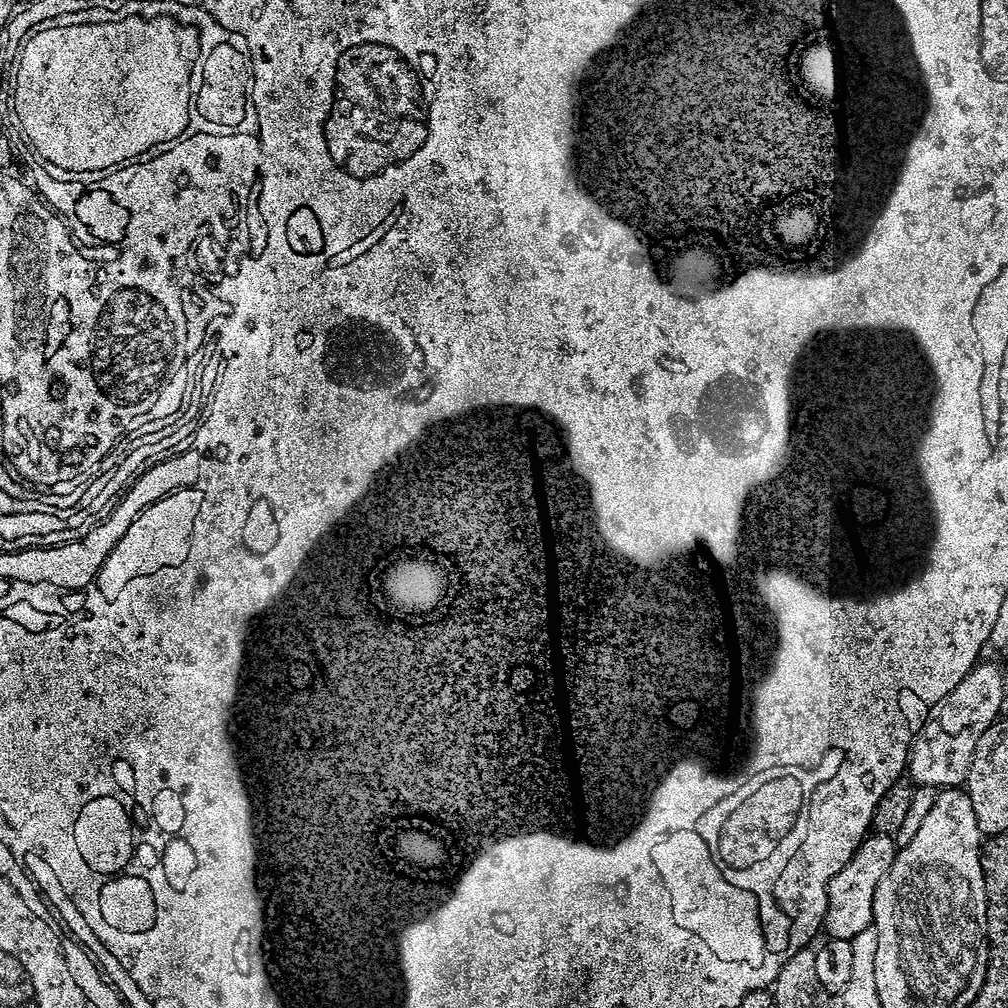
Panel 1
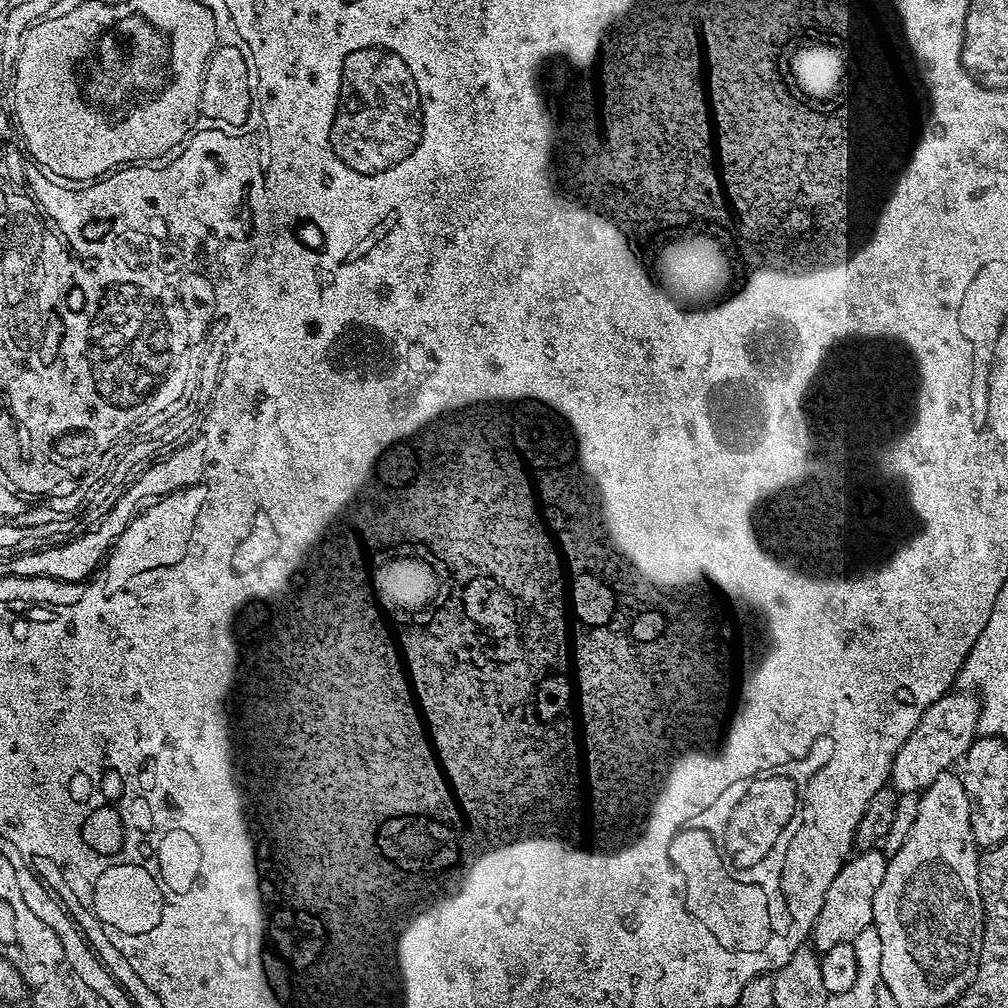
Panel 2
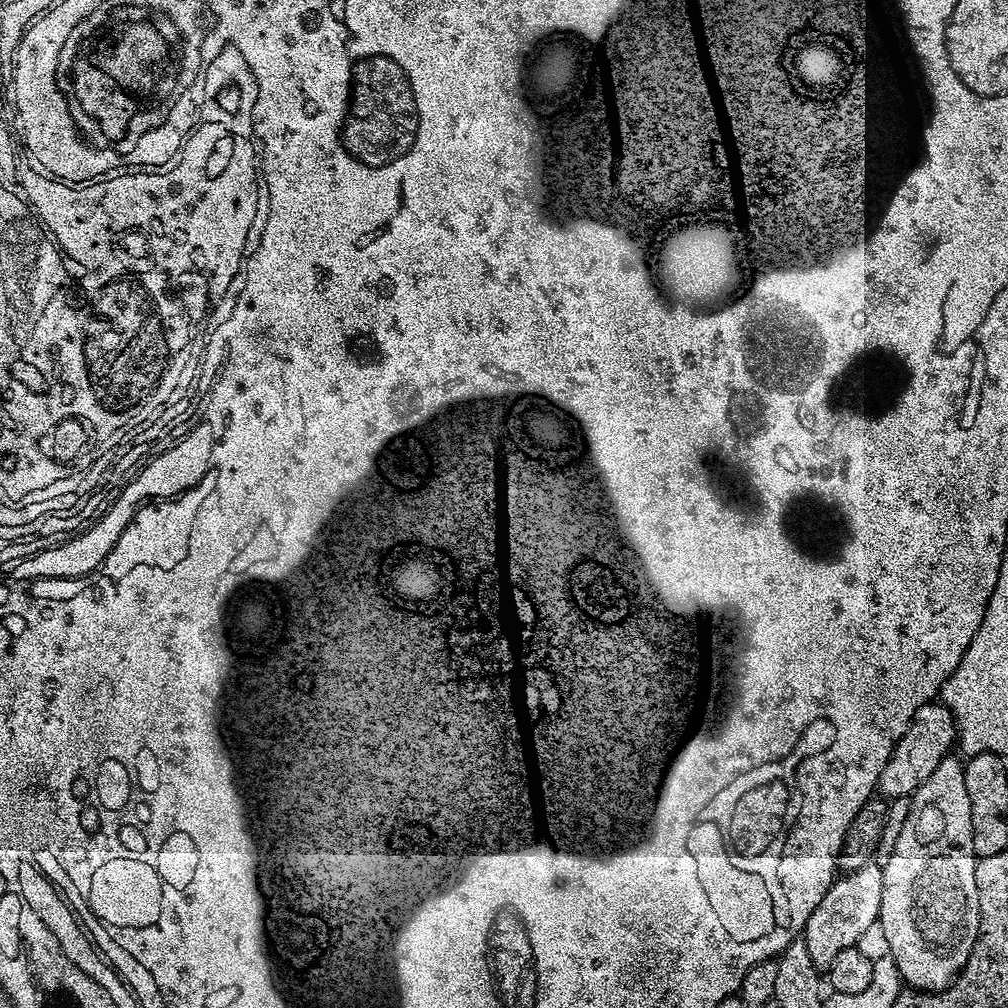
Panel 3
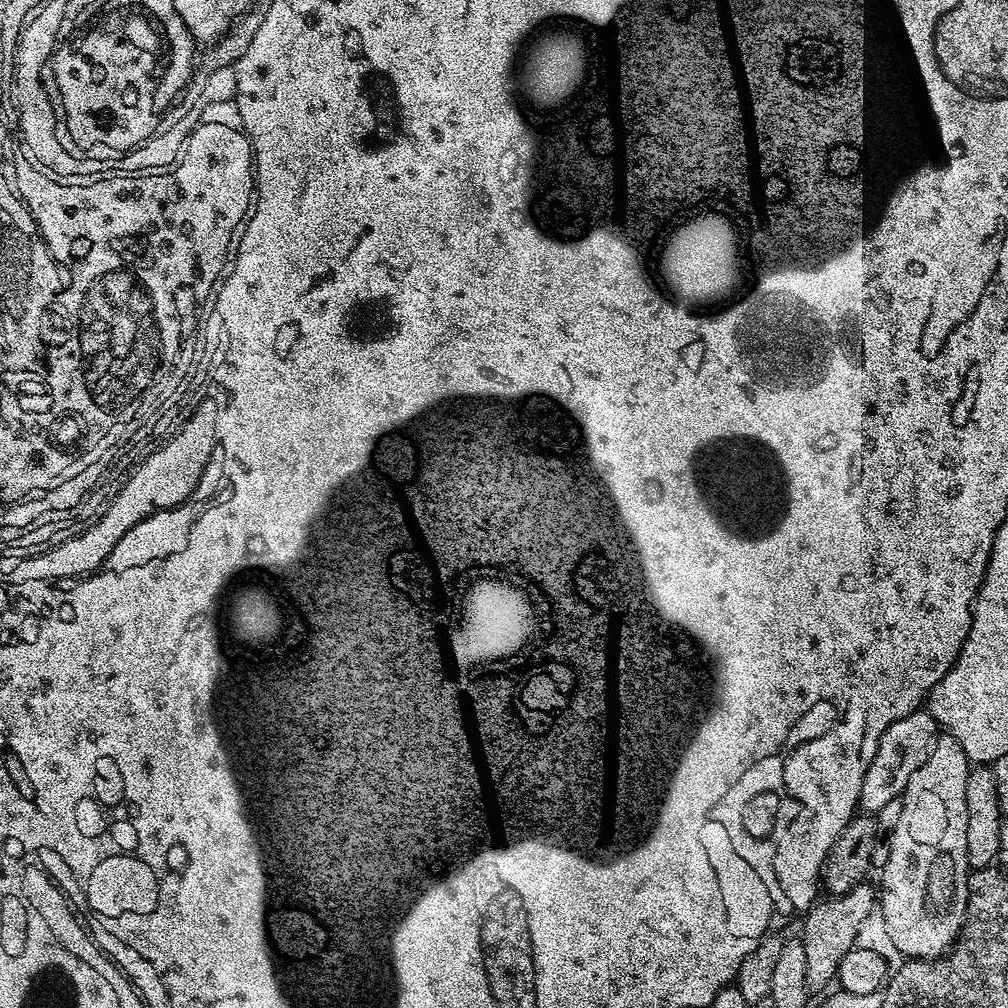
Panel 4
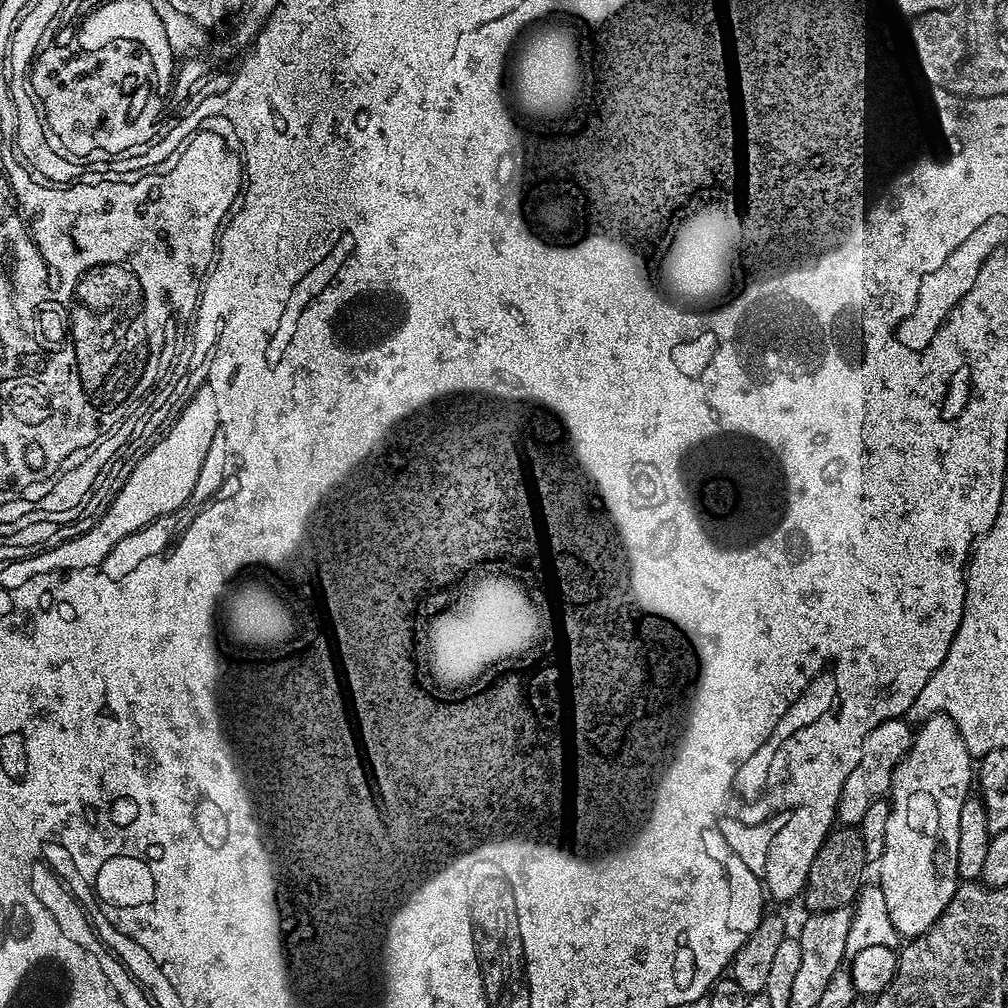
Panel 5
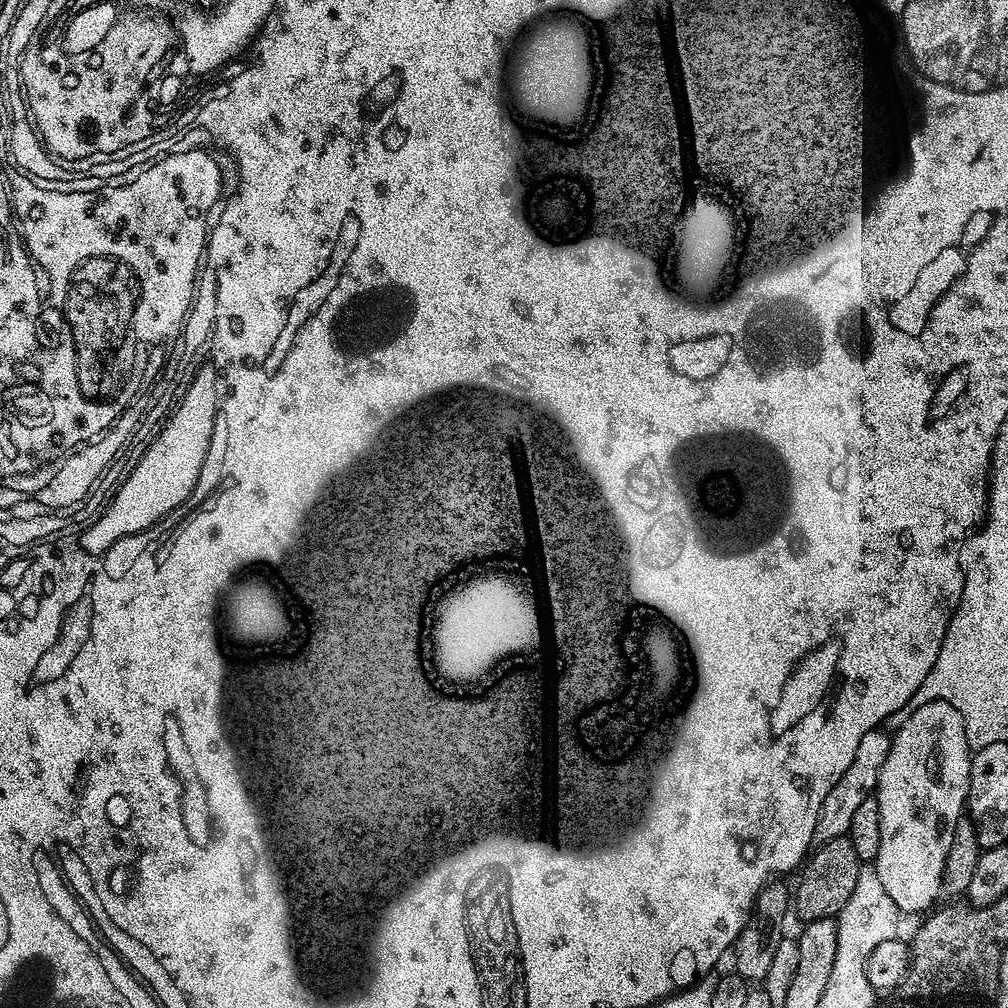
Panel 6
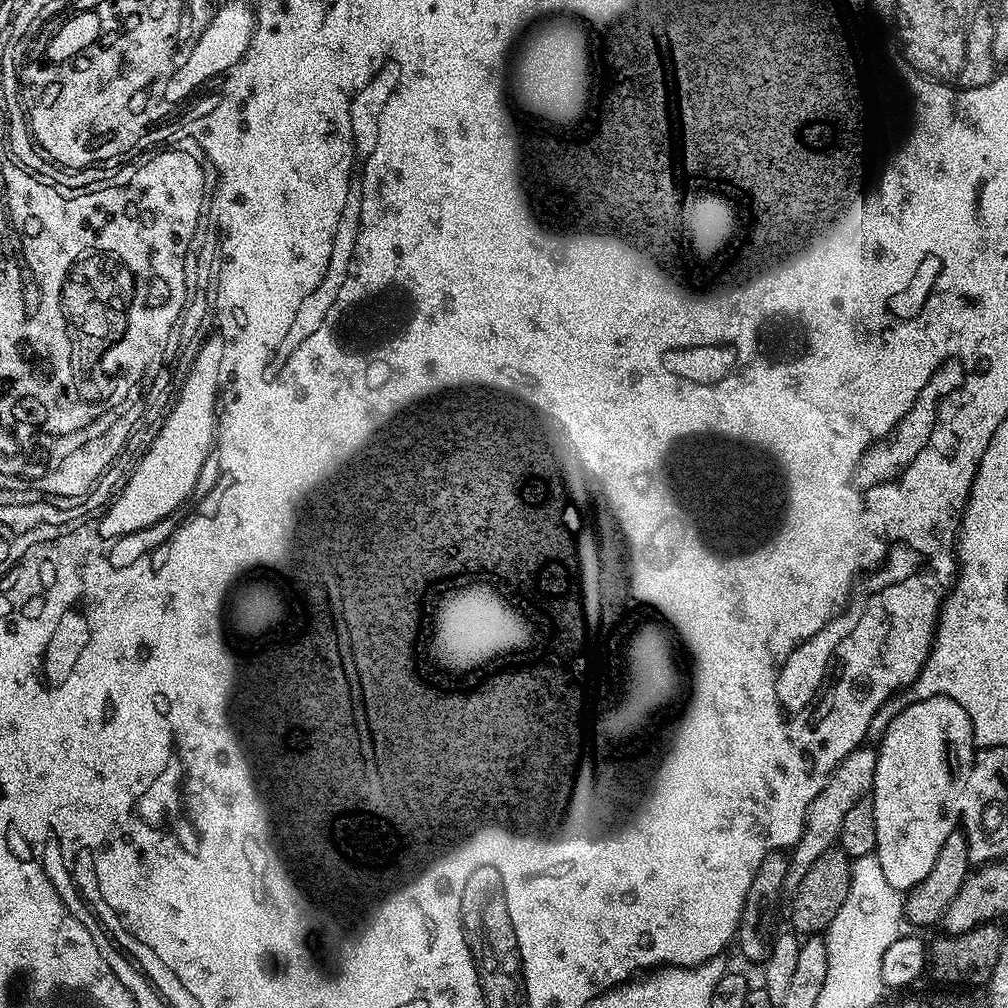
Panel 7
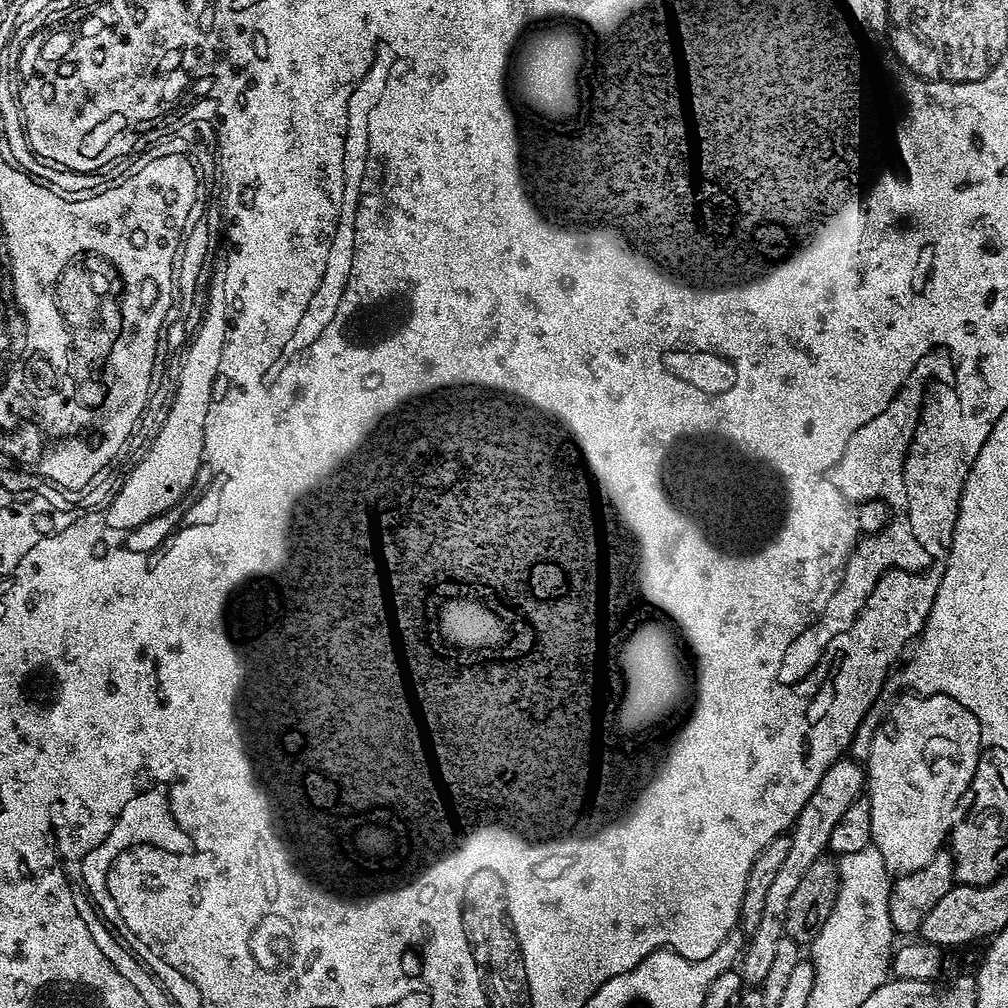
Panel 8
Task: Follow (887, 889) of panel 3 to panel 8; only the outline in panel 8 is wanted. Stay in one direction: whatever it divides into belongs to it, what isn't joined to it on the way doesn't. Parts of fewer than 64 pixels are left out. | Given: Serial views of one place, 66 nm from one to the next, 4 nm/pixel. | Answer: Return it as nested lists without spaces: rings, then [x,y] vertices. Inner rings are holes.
[[[944,693],[930,694],[929,696],[921,696],[919,694],[900,694],[896,701],[888,708],[888,713],[877,723],[872,741],[868,747],[868,758],[866,761],[866,795],[870,802],[870,830],[872,831],[872,844],[878,850],[878,854],[882,854],[882,862],[886,862],[889,873],[903,874],[913,872],[914,870],[922,870],[926,866],[926,862],[930,862],[945,847],[946,837],[950,832],[949,821],[944,821],[948,815],[956,808],[956,803],[965,796],[972,787],[972,779],[976,773],[976,767],[980,761],[982,745],[980,743],[980,727],[978,726],[978,718],[974,718],[974,714],[970,714],[970,710],[966,710],[966,706],[962,706],[962,702],[958,702],[954,698],[945,696]]]

